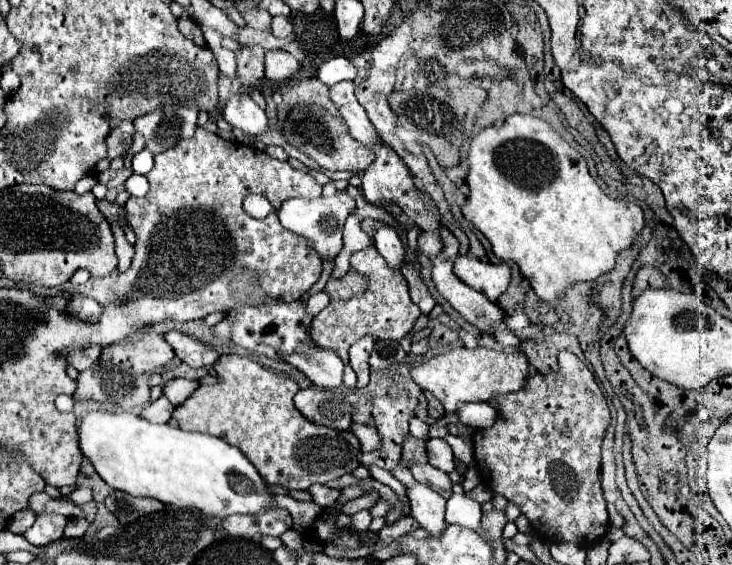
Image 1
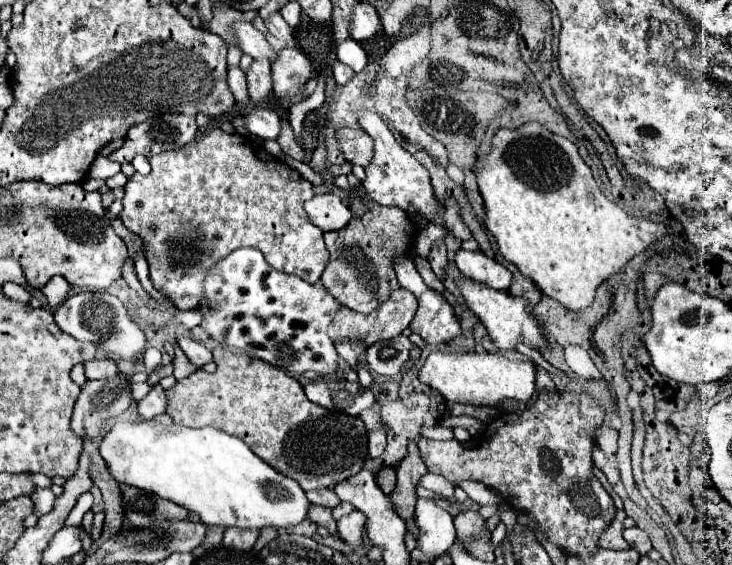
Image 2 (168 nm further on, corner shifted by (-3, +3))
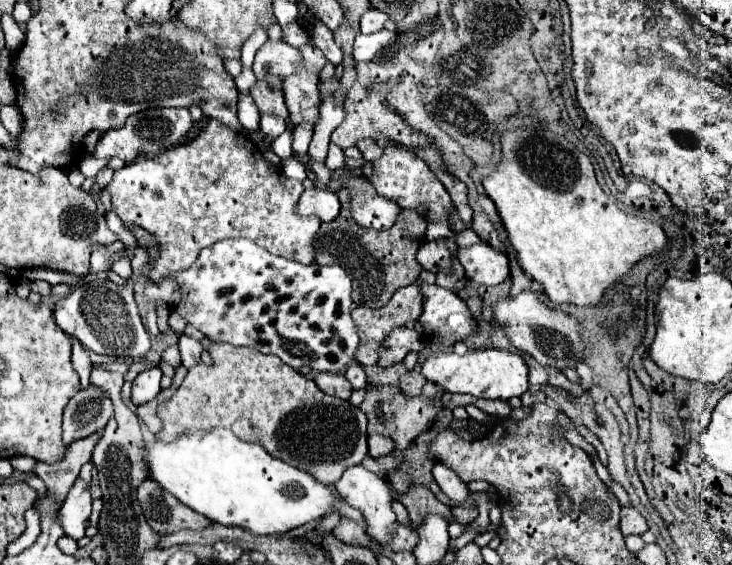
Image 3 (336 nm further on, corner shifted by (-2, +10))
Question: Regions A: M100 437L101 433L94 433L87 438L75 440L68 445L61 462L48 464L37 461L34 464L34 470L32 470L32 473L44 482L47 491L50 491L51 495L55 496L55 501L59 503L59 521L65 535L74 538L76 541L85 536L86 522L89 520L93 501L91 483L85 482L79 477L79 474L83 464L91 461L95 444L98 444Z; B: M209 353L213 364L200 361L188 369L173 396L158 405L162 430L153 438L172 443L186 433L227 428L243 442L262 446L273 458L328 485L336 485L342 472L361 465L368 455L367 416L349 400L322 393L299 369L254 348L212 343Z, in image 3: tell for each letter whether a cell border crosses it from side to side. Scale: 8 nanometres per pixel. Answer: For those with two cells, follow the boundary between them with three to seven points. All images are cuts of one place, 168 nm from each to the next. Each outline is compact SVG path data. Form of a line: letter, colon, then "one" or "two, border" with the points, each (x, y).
A: two, border (78, 476), (67, 491), (60, 506)
B: one

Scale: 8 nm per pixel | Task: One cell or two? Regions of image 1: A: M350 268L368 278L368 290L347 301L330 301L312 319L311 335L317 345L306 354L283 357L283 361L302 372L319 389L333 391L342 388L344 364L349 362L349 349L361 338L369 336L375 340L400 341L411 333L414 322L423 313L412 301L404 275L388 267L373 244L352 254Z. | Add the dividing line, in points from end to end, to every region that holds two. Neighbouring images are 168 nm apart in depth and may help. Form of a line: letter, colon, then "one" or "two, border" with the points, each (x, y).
A: two, border (316, 345), (330, 349), (344, 363)

